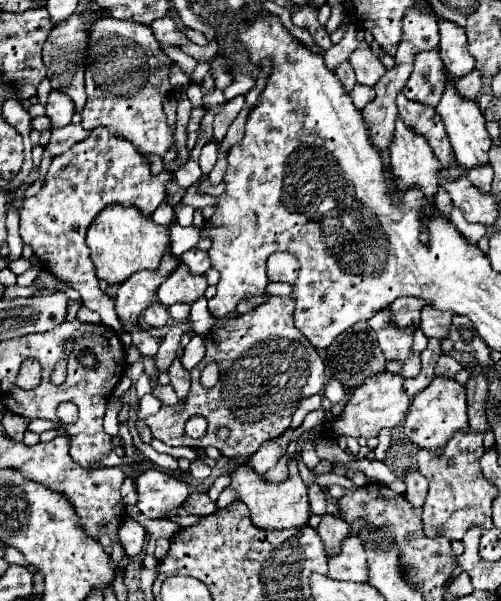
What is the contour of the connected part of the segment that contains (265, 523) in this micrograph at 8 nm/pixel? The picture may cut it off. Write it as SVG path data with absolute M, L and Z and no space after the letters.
M290 462L288 468L290 468L290 478L280 484L262 482L260 474L256 474L254 470L250 470L244 464L238 466L236 472L232 474L230 486L236 488L238 498L250 508L250 520L252 520L252 524L256 524L256 528L280 530L280 528L300 528L300 526L308 524L308 518L312 516L310 502L308 502L308 488L298 474L296 462Z

